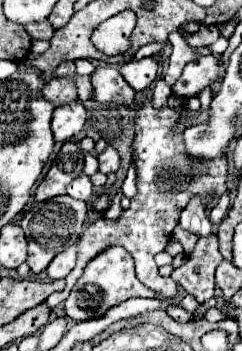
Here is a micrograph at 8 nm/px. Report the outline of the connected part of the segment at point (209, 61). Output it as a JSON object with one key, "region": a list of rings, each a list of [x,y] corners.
{"region":[[[198,56],[194,62],[188,62],[172,86],[174,94],[182,100],[188,100],[192,96],[198,96],[206,86],[212,86],[218,80],[220,62],[216,56]]]}

